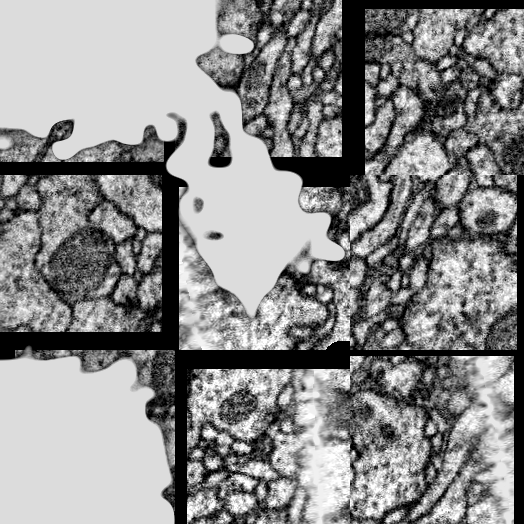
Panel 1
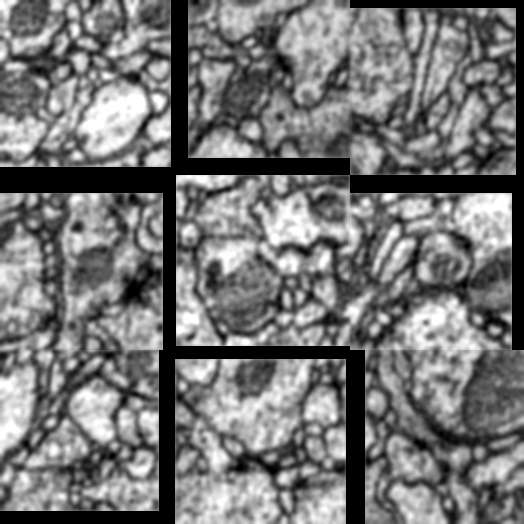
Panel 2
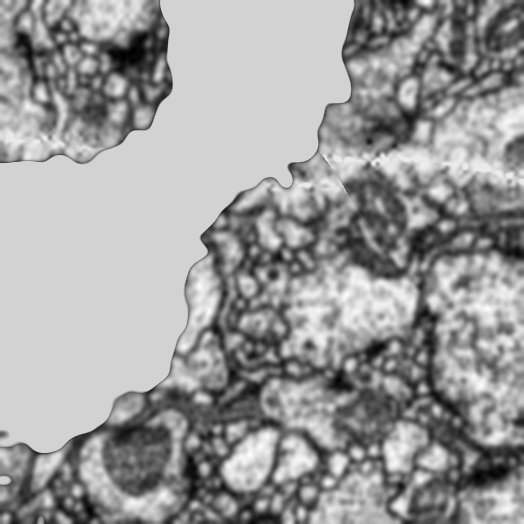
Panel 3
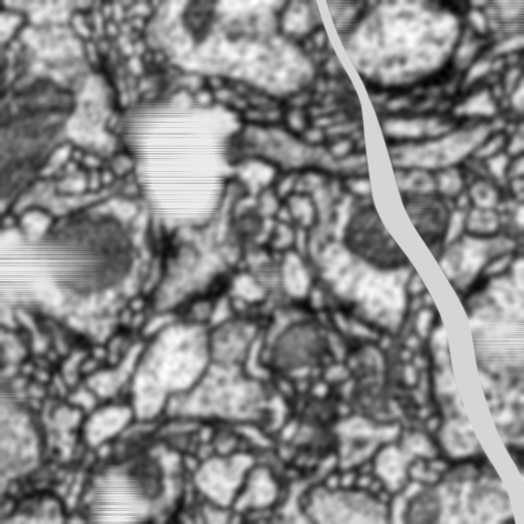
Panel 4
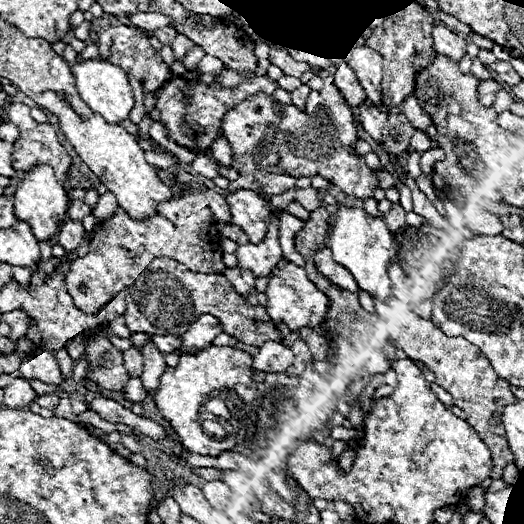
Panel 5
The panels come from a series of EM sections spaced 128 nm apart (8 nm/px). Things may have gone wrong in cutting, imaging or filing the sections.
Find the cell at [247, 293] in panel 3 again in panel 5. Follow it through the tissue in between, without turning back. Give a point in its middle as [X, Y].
[260, 259]

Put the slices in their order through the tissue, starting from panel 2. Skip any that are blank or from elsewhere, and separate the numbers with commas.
2, 1, 5, 4, 3

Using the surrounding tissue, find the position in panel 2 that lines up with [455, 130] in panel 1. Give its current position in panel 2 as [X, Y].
[257, 123]

